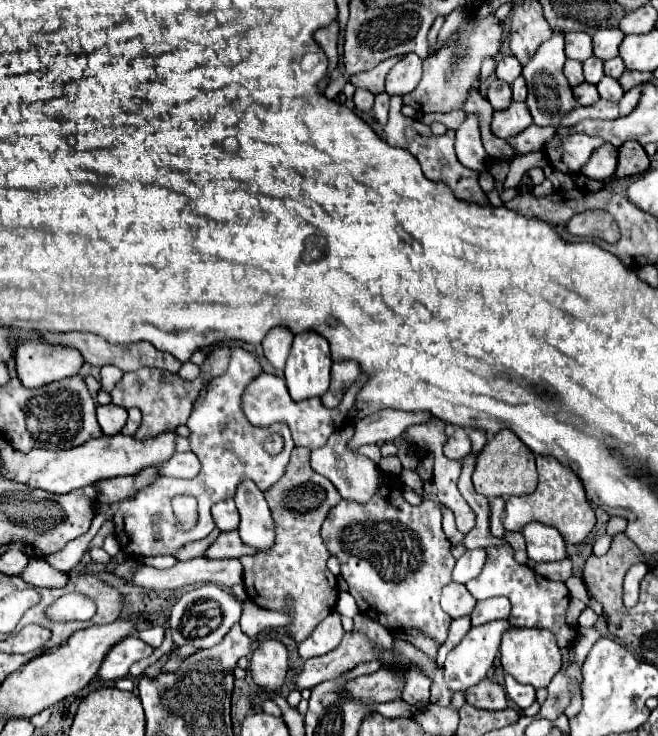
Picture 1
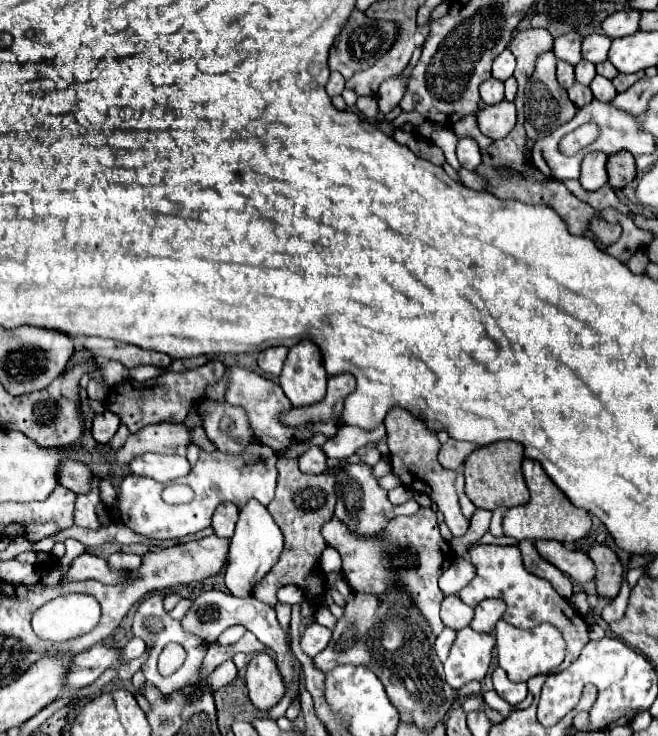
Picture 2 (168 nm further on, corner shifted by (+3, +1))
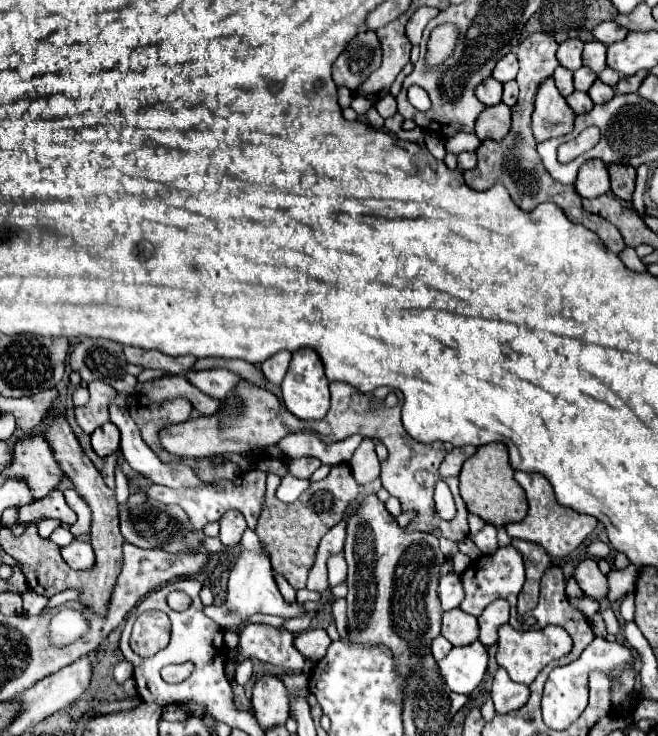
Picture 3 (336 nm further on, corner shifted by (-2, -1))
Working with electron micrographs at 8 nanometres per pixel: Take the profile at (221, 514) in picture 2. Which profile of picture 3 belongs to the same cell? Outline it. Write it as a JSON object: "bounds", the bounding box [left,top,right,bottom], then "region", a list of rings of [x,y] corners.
{"bounds":[219,511,247,547],"region":[[[227,511],[219,523],[221,523],[221,531],[219,531],[221,543],[225,543],[227,547],[235,547],[241,541],[243,531],[247,529],[245,517],[237,511]]]}

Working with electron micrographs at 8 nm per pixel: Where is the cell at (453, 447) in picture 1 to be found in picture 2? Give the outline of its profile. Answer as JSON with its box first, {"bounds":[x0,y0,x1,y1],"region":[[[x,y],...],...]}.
{"bounds":[438,439,476,469],"region":[[[448,439],[438,455],[440,465],[444,465],[446,469],[458,469],[458,465],[476,449],[476,445],[472,443],[464,443],[458,439]]]}

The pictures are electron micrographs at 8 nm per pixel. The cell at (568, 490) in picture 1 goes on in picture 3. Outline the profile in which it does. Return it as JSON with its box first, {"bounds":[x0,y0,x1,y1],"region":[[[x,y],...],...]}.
{"bounds":[505,471,597,557],"region":[[[517,471],[517,473],[515,473],[515,479],[517,479],[517,483],[523,487],[523,491],[525,491],[525,495],[527,495],[529,513],[527,513],[527,517],[525,517],[521,523],[513,523],[513,525],[507,525],[507,527],[505,527],[505,531],[507,531],[507,535],[509,535],[511,539],[523,539],[523,541],[537,543],[537,545],[541,545],[551,557],[565,557],[565,555],[569,555],[571,551],[575,551],[575,549],[585,541],[585,537],[595,529],[597,519],[591,517],[591,515],[575,513],[573,509],[559,505],[557,499],[555,499],[555,495],[553,495],[553,489],[551,489],[549,481],[545,481],[541,475]]]}

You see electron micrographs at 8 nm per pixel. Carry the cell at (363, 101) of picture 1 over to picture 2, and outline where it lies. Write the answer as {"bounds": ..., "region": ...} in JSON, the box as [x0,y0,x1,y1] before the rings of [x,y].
{"bounds":[356,97,378,117],"region":[[[358,97],[358,101],[356,101],[356,107],[358,107],[358,111],[362,111],[366,117],[376,117],[376,113],[378,113],[378,103],[376,103],[376,99],[374,97]]]}

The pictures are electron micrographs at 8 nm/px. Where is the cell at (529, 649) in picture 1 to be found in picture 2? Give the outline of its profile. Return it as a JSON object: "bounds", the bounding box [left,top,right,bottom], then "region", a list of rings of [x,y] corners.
{"bounds":[496,621,564,681],"region":[[[498,621],[496,625],[496,649],[498,649],[498,663],[508,673],[510,681],[528,681],[536,675],[548,675],[556,671],[556,667],[564,661],[564,639],[552,625],[538,625],[528,631],[518,629],[506,621]]]}

